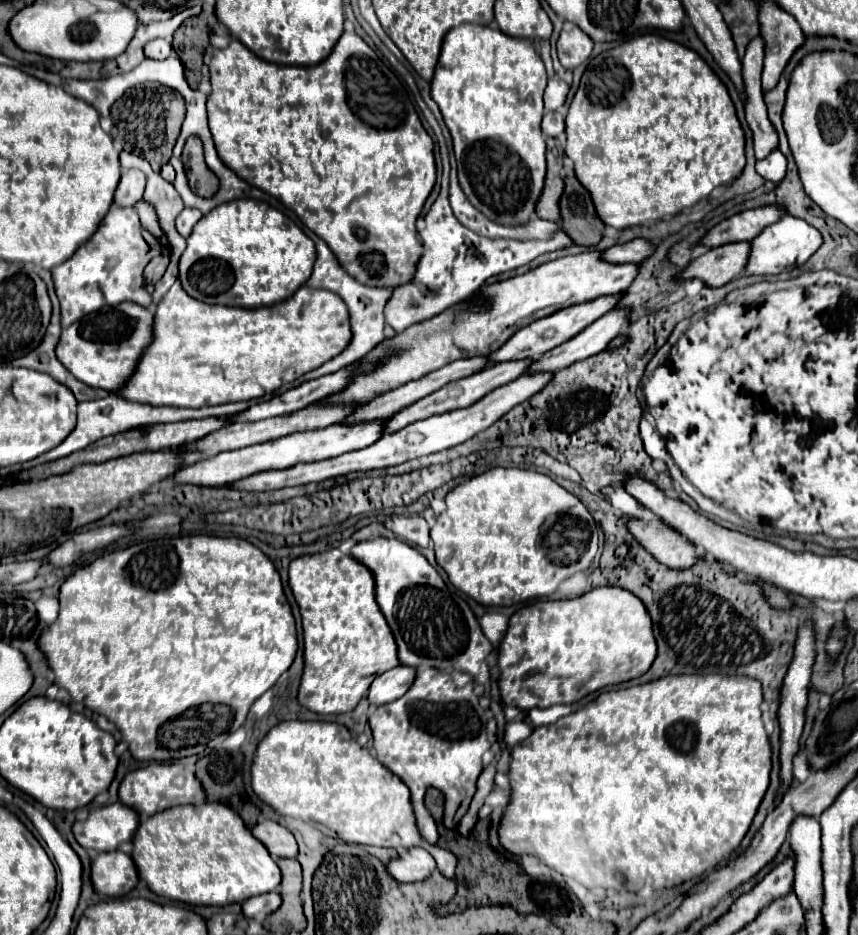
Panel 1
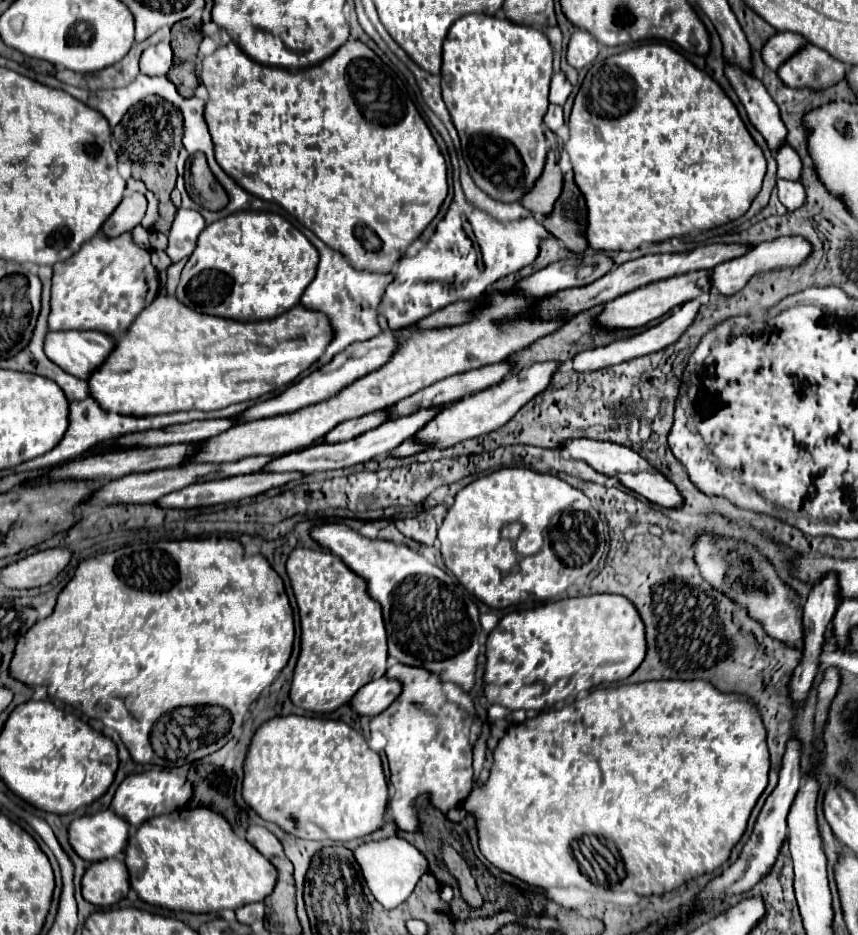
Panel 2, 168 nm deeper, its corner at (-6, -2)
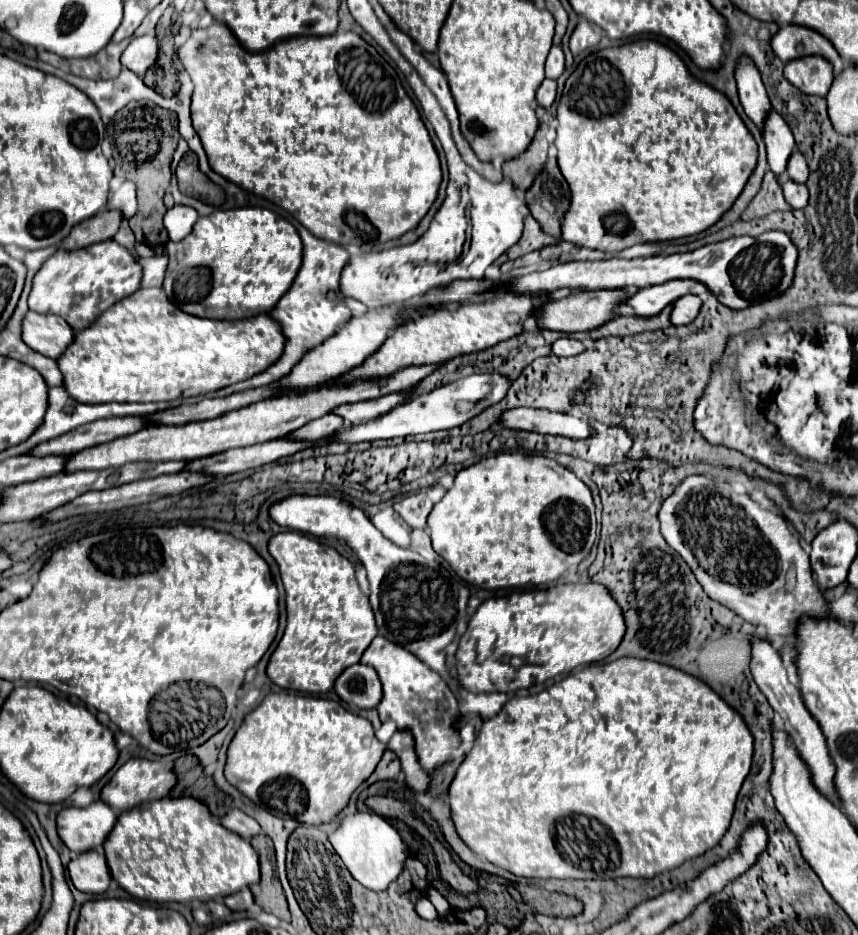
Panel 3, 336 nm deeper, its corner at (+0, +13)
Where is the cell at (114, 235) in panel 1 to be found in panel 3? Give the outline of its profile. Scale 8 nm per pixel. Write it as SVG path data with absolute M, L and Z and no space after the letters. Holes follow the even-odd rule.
M114 239L76 251L58 247L36 273L28 305L36 313L60 315L68 321L68 325L72 325L72 329L82 331L90 327L92 321L96 321L110 305L140 289L142 275L142 265L136 257Z

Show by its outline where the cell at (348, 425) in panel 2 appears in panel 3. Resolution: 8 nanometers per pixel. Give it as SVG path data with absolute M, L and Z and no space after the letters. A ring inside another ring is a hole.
M328 413L326 417L320 417L316 421L310 421L308 425L304 425L304 429L298 429L290 437L302 439L302 441L306 441L306 439L310 439L310 441L312 439L322 439L322 437L326 437L330 433L336 433L342 425L344 425L344 419L340 415Z

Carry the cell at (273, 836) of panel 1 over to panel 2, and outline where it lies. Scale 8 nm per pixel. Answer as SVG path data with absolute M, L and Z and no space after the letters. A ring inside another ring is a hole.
M250 826L246 830L246 840L264 856L264 858L270 858L270 856L282 856L282 844L280 840L268 832L264 826Z

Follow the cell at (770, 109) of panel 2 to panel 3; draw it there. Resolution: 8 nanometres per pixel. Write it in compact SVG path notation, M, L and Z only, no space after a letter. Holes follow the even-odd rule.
M772 109L768 117L764 119L764 129L762 137L768 149L768 165L776 175L782 175L786 171L786 161L790 153L794 151L794 137L780 113Z

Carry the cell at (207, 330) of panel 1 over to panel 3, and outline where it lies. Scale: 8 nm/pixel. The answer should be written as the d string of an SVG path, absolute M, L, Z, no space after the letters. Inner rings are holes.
M138 289L106 309L88 329L76 333L74 343L58 359L58 365L64 373L64 387L76 401L172 401L246 381L274 365L282 357L284 347L286 337L282 325L270 313L260 313L244 321L208 319L180 311L166 297L164 289Z

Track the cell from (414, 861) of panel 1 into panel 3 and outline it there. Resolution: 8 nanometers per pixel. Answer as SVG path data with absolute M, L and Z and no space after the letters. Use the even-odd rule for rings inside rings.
M356 813L344 817L340 827L330 835L330 843L342 857L352 877L372 891L386 891L388 885L402 873L404 861L408 857L406 843L398 831L376 813Z

